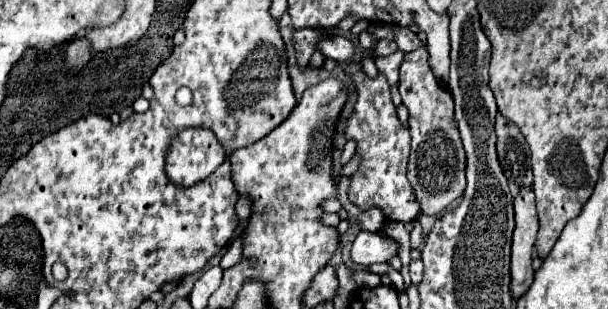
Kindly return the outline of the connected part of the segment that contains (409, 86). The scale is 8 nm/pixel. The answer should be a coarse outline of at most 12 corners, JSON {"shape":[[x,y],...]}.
{"shape":[[426,47],[406,53],[408,177],[424,215],[466,189],[454,101]]}

